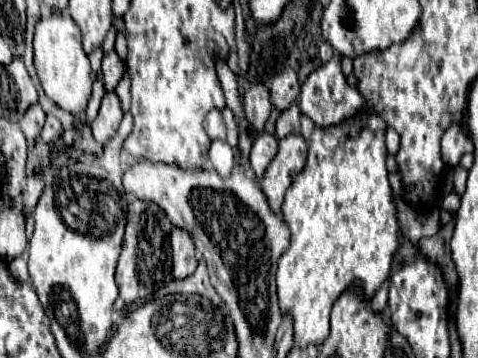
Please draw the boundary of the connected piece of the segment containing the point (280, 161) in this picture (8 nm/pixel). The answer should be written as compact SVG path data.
M288 135L280 139L280 149L268 165L264 177L260 179L260 189L262 193L266 193L268 205L270 209L274 209L276 215L280 213L284 193L290 187L294 175L304 169L306 149L308 147L302 135Z

